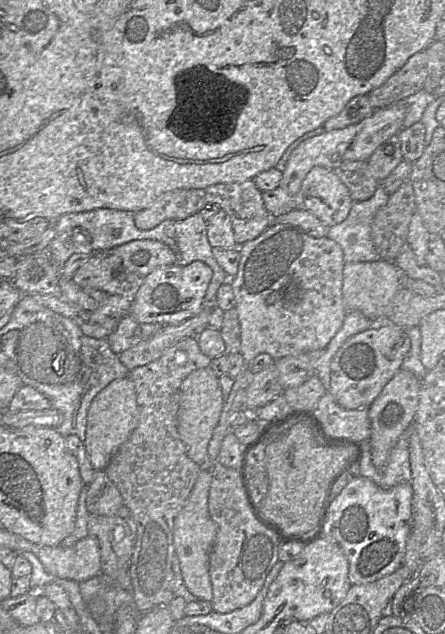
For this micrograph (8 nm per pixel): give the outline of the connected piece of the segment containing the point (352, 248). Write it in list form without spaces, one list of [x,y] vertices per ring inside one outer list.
[[[379,184],[369,199],[354,202],[344,221],[329,227],[327,238],[341,247],[345,263],[382,260],[371,238],[371,224],[376,213],[387,203],[389,196]]]

